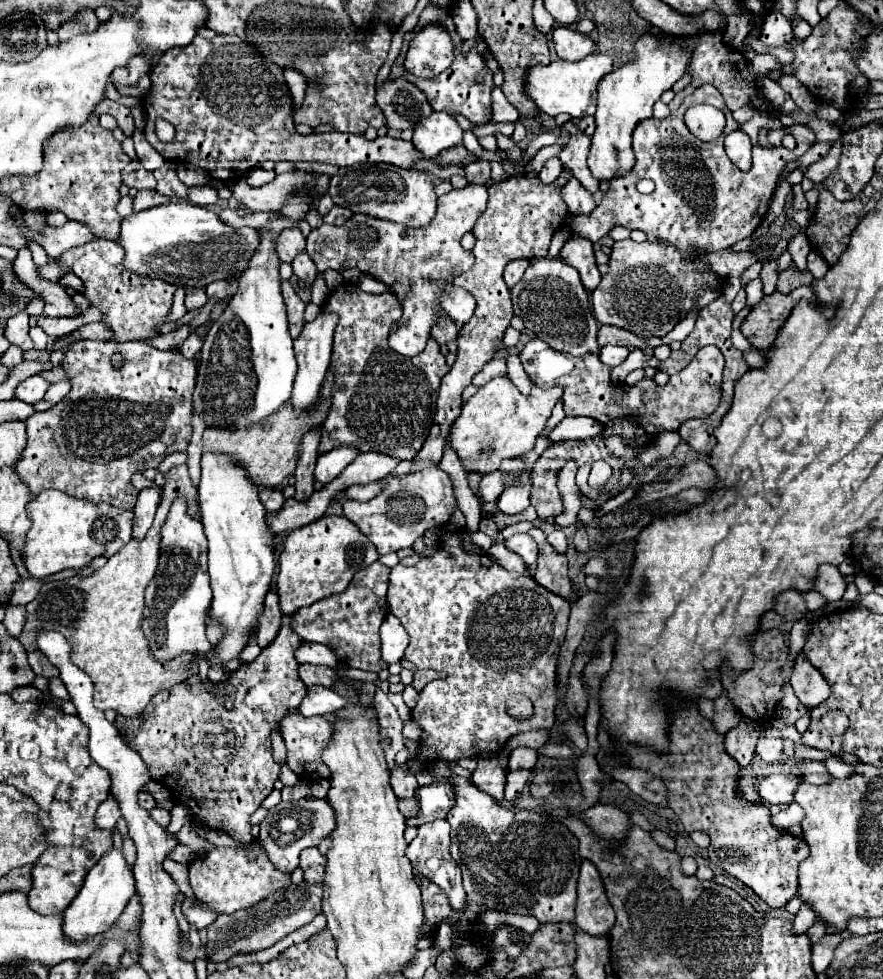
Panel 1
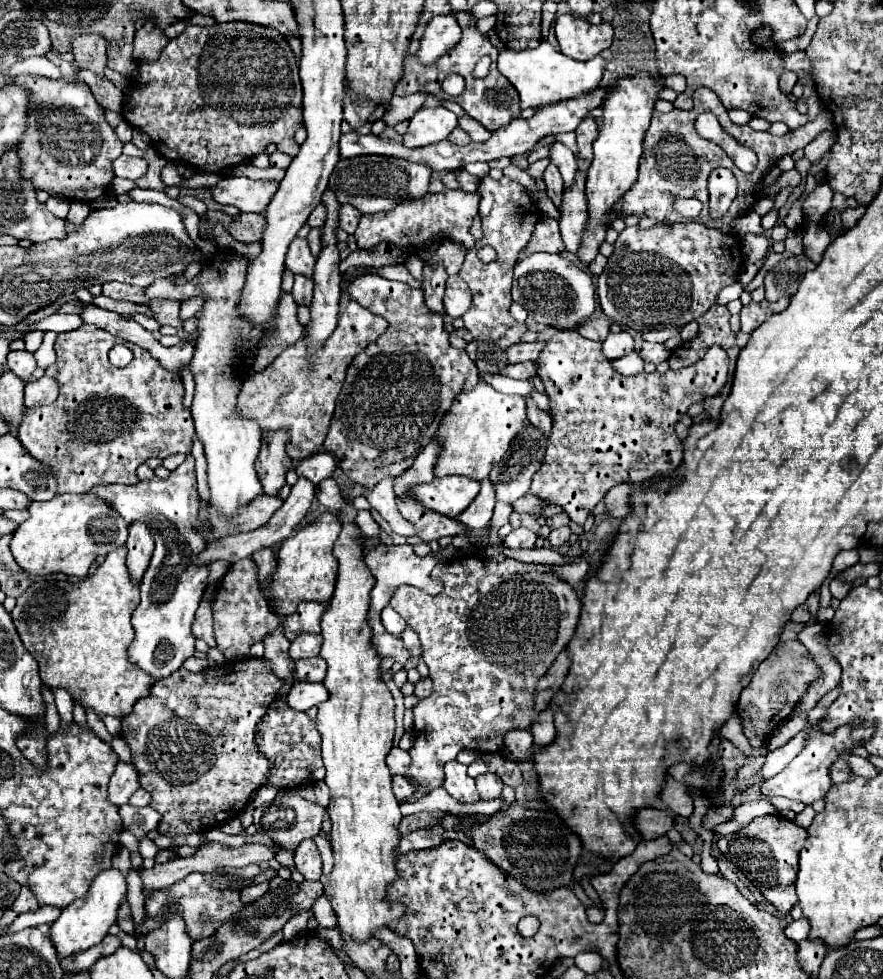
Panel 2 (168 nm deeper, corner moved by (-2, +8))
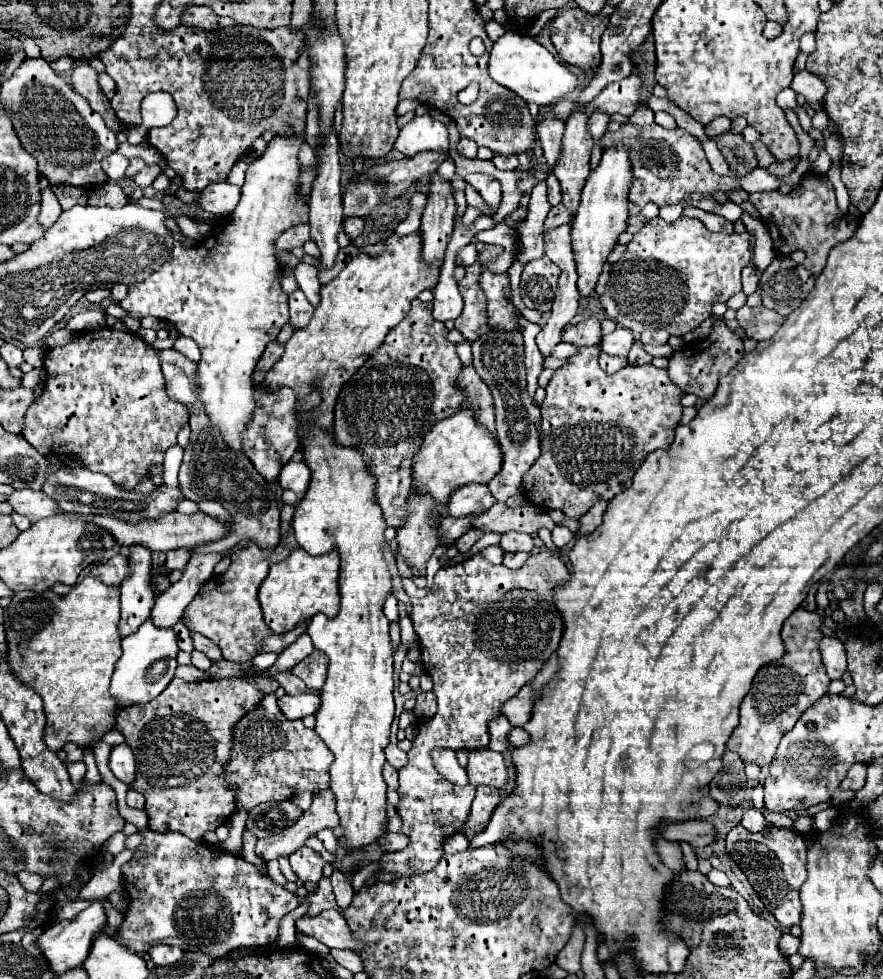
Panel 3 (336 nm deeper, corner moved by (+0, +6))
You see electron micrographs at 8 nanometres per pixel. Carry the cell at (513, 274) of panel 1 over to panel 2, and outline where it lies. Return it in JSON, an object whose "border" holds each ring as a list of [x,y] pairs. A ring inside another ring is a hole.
{"border":[[[541,217],[541,221],[537,221],[533,237],[529,239],[529,243],[525,245],[525,249],[519,253],[519,259],[533,255],[537,251],[545,251],[545,253],[561,253],[563,247],[563,239],[559,233],[559,221],[551,219],[551,217]]]}

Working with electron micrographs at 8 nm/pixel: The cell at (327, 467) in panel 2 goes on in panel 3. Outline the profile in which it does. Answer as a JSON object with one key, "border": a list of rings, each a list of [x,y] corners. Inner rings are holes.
{"border":[[[289,461],[279,475],[279,485],[283,489],[291,489],[295,491],[299,497],[305,495],[305,491],[309,489],[311,483],[311,471],[307,467],[305,461]]]}

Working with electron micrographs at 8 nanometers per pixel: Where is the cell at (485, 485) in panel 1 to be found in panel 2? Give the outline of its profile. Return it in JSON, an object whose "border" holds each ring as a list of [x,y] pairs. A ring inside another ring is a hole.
{"border":[[[489,479],[481,481],[481,491],[479,495],[473,499],[473,503],[457,517],[457,521],[461,521],[467,527],[473,529],[481,529],[481,527],[489,527],[491,515],[493,515],[493,507],[495,507],[495,497],[493,497],[493,485],[489,485]]]}

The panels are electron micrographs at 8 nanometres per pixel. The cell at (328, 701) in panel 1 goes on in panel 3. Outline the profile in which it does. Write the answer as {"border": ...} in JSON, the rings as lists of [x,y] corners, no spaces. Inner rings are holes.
{"border":[[[305,691],[299,695],[283,695],[279,699],[279,709],[287,719],[303,719],[305,715],[313,715],[319,707],[319,695]]]}

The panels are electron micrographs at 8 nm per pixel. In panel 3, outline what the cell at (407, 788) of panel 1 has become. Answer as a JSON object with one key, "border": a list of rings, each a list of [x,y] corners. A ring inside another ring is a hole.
{"border":[[[387,745],[385,755],[387,755],[387,763],[391,763],[395,769],[401,769],[407,765],[407,753],[403,753],[397,745]]]}

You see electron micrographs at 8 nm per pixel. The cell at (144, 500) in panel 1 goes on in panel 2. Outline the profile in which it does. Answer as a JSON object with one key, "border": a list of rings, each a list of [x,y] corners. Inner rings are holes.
{"border":[[[143,523],[131,525],[129,527],[129,539],[127,539],[125,547],[127,547],[129,577],[131,577],[133,583],[141,583],[141,579],[143,579],[147,567],[149,567],[153,549],[155,549],[153,535],[149,533],[149,529]]]}

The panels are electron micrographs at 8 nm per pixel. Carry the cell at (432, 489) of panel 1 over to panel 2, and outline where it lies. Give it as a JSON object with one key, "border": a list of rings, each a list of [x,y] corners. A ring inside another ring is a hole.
{"border":[[[449,475],[441,479],[435,477],[435,481],[419,485],[415,489],[415,499],[441,515],[455,519],[469,507],[469,503],[477,497],[477,493],[479,493],[479,481]]]}

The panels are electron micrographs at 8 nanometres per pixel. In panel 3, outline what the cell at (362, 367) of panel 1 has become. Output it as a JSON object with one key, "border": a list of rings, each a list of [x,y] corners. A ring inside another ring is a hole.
{"border":[[[413,299],[407,317],[389,331],[383,345],[359,367],[341,389],[335,405],[333,439],[361,453],[365,469],[377,479],[375,501],[389,527],[399,527],[403,503],[413,485],[413,457],[423,435],[439,421],[461,409],[467,395],[457,385],[463,369],[457,345],[447,339],[447,327],[433,319],[433,303]]]}

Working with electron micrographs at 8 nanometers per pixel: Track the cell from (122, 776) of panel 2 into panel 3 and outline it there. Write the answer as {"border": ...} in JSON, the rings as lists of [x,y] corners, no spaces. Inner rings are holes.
{"border":[[[127,743],[113,747],[111,757],[109,757],[109,767],[119,781],[123,781],[129,787],[133,785],[133,781],[135,781],[135,759],[133,759],[133,753],[131,753]]]}

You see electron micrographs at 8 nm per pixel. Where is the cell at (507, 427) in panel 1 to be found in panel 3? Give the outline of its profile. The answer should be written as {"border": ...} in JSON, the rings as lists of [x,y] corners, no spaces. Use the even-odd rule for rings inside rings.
{"border":[[[461,407],[455,415],[435,423],[431,431],[425,435],[421,451],[413,461],[413,481],[419,487],[433,495],[437,503],[445,503],[451,491],[465,483],[489,483],[503,463],[503,455],[499,451],[499,443],[493,431],[487,431],[475,417],[475,407]]]}

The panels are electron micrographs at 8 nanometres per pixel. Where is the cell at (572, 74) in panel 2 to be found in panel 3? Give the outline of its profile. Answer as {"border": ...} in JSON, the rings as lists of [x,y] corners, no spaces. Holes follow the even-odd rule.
{"border":[[[507,31],[495,41],[489,57],[489,75],[499,85],[515,91],[527,103],[537,103],[539,107],[559,101],[579,85],[579,77],[567,65],[559,63],[539,41],[515,31]]]}

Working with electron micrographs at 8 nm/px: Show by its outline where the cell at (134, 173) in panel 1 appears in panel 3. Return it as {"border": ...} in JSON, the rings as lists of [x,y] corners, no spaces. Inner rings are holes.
{"border":[[[111,153],[107,155],[107,159],[103,159],[103,171],[107,173],[107,177],[111,181],[119,181],[119,179],[125,179],[127,175],[127,167],[129,167],[129,159],[123,157],[121,153]]]}

